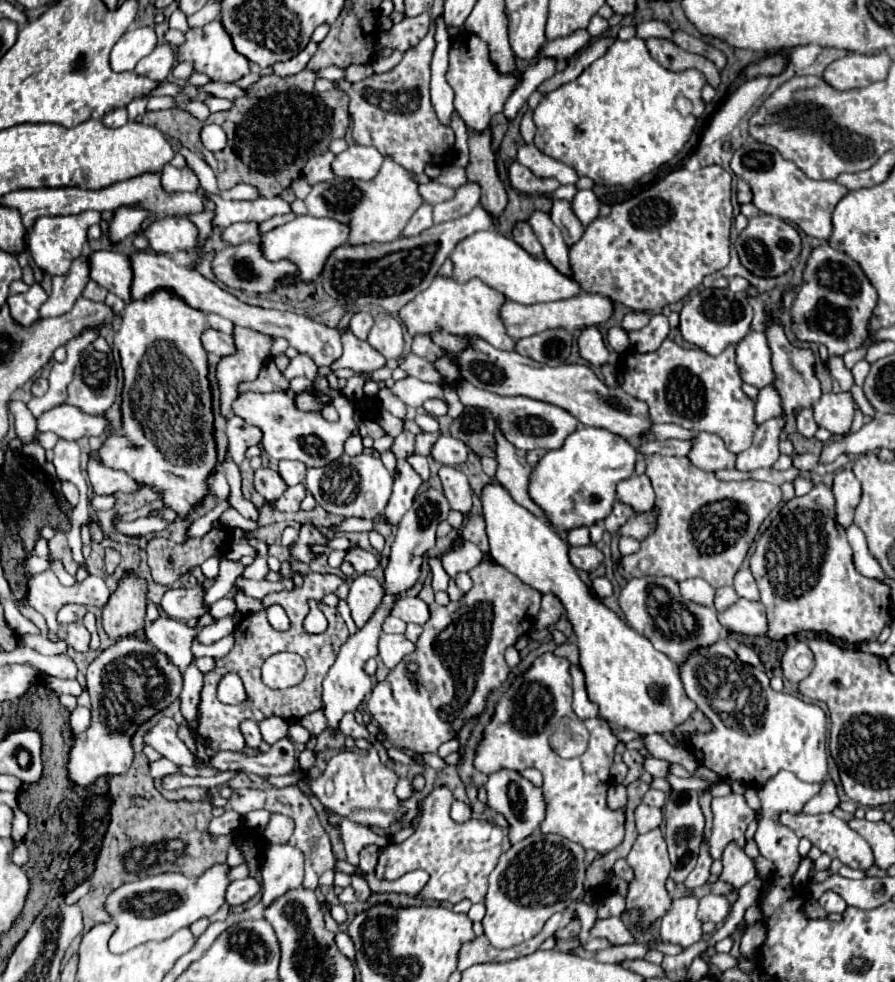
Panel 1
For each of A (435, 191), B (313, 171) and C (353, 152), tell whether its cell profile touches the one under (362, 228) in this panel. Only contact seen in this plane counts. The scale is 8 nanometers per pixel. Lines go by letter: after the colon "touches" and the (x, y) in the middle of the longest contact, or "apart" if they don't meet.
A: touches (419, 193)
B: touches (323, 181)
C: touches (362, 179)

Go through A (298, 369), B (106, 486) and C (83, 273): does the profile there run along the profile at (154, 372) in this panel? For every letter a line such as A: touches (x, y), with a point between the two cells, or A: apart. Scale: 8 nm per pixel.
A: apart
B: touches (118, 470)
C: apart

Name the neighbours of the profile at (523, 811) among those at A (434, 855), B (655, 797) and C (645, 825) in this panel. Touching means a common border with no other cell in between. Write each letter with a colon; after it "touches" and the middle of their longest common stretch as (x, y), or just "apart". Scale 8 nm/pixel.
A: touches (508, 837)
B: apart
C: apart

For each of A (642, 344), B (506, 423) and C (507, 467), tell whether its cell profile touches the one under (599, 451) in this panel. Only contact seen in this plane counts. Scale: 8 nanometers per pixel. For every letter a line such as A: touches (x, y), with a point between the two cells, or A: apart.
A: apart
B: touches (564, 439)
C: touches (529, 494)

